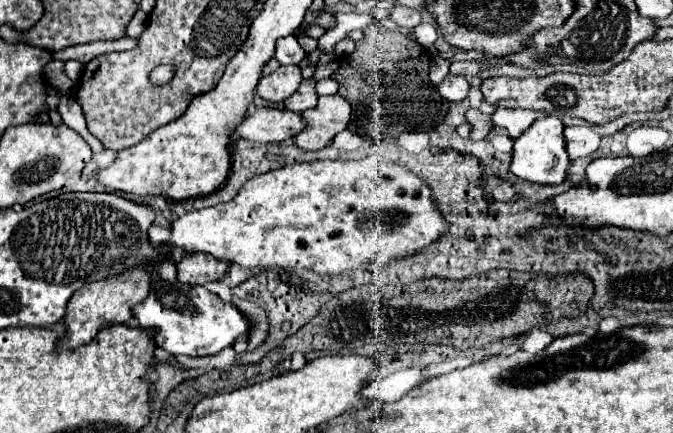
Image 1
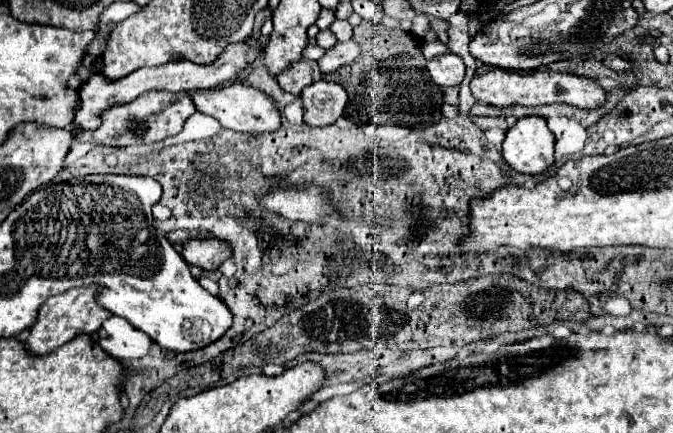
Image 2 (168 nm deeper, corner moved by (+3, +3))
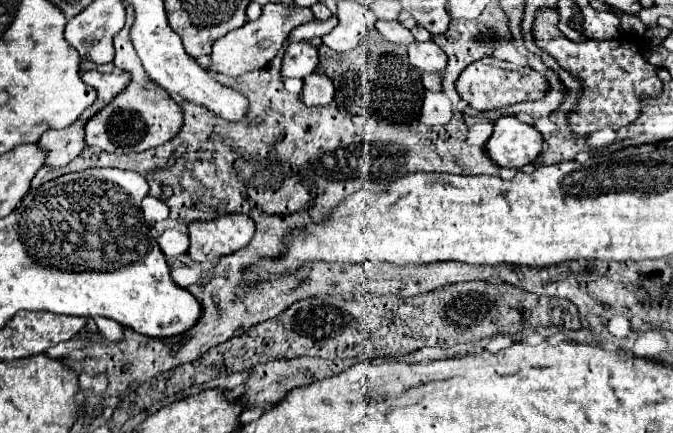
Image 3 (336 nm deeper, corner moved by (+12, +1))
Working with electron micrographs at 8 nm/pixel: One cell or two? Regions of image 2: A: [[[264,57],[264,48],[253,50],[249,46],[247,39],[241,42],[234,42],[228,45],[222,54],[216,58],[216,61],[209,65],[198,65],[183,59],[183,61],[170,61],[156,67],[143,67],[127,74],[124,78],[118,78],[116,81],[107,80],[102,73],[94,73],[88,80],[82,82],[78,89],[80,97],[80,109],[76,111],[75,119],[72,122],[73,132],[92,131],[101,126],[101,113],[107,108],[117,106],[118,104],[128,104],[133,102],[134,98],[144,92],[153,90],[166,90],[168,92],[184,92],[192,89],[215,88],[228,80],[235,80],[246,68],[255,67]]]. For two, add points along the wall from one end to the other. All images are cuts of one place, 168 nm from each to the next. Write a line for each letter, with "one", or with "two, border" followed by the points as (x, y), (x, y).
A: one

